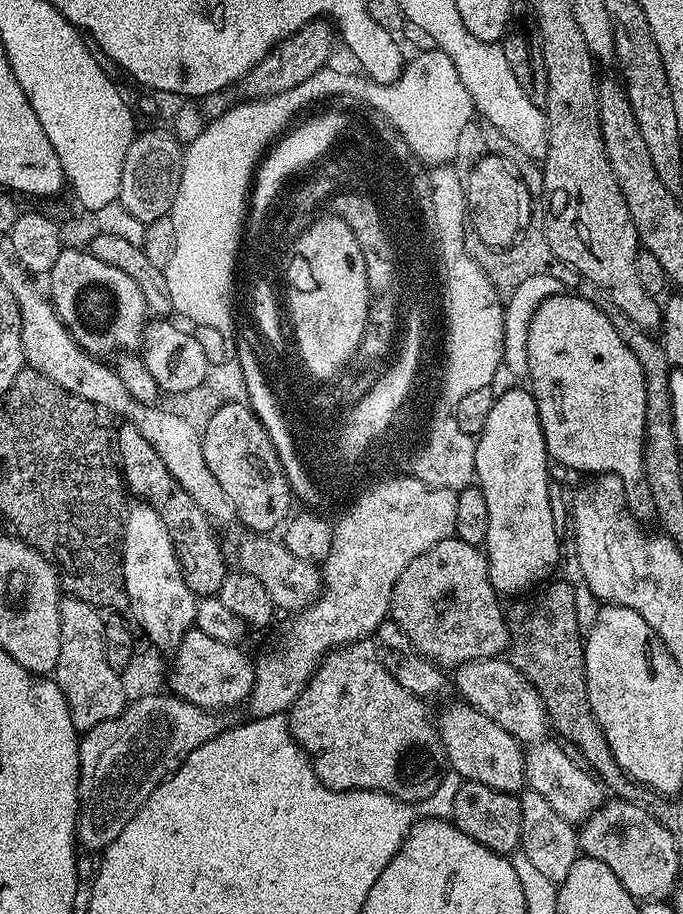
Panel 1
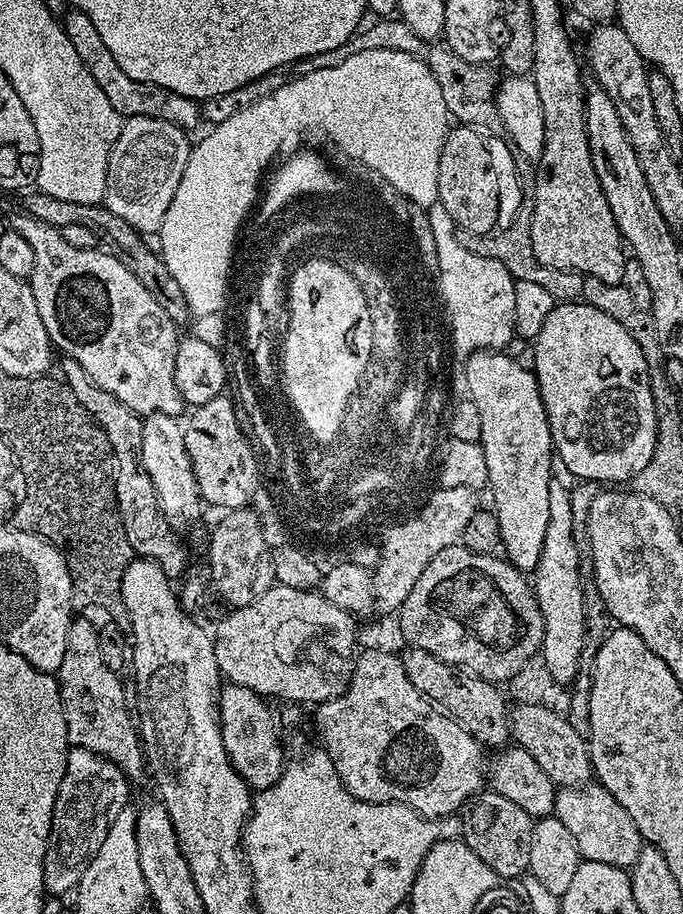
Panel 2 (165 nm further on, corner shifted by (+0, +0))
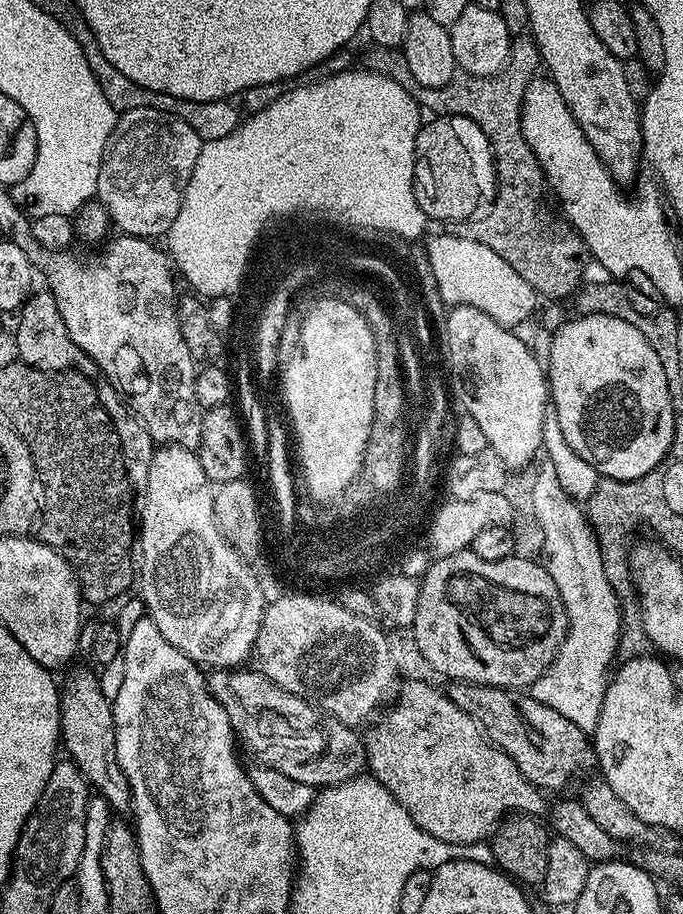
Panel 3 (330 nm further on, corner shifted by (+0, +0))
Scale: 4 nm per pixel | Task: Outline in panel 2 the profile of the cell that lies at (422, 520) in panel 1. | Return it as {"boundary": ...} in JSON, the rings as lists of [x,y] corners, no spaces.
{"boundary":[[[466,486],[440,491],[440,495],[436,495],[428,507],[423,508],[424,516],[420,516],[420,520],[412,520],[412,524],[404,524],[404,528],[395,528],[391,535],[387,535],[385,565],[381,567],[379,576],[380,599],[375,602],[381,613],[392,614],[400,609],[402,602],[406,602],[406,594],[414,590],[414,582],[418,582],[422,570],[430,566],[430,558],[461,543],[463,531],[478,509],[476,496],[477,489]]]}

